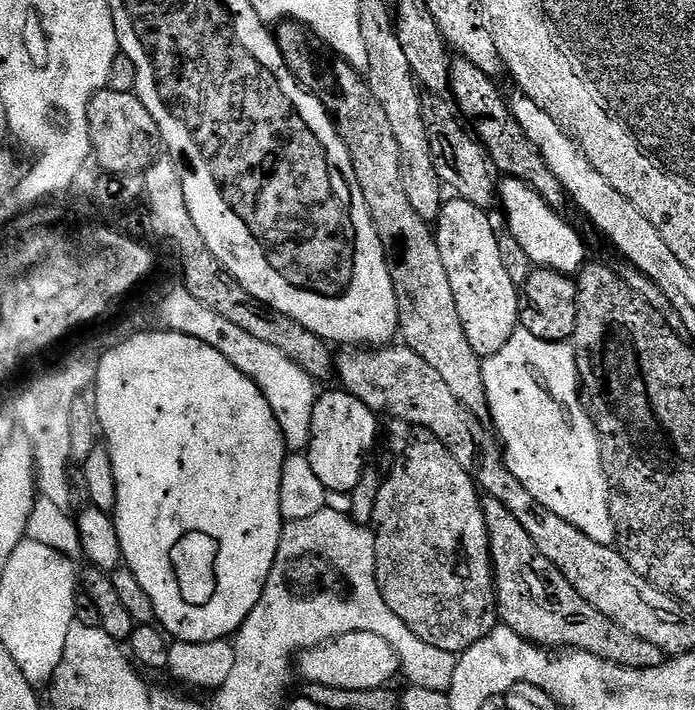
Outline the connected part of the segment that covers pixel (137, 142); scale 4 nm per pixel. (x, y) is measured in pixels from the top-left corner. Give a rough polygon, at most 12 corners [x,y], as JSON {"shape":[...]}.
{"shape":[[135,91],[88,103],[101,173],[138,176],[160,131]]}

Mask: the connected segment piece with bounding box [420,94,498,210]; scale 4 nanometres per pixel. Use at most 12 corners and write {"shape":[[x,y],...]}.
{"shape":[[420,101],[441,185],[485,210],[494,165],[453,107]]}

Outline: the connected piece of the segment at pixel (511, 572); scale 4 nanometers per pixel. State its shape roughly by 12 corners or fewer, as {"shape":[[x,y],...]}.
{"shape":[[502,502],[482,503],[503,627],[627,668],[666,657],[566,582]]}

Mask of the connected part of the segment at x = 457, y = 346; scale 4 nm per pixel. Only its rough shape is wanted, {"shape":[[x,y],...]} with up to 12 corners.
{"shape":[[296,20],[284,65],[346,142],[384,247],[399,339],[487,421],[429,221],[367,79]]}

